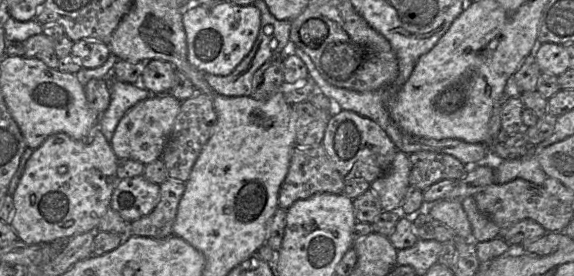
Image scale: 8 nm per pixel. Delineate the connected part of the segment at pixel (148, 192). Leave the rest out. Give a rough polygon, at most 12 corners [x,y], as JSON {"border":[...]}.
{"border":[[143,175],[118,181],[111,208],[127,222],[150,214],[160,185]]}

